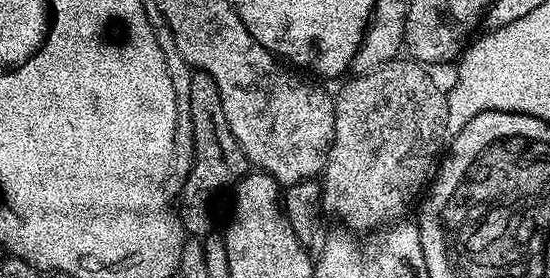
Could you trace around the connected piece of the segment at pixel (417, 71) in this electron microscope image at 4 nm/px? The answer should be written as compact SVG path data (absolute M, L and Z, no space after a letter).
M397 57L370 73L352 77L340 96L335 96L334 137L322 172L322 207L327 214L337 215L353 233L376 233L403 220L408 206L421 198L433 178L450 132L448 96L428 71L411 57Z

